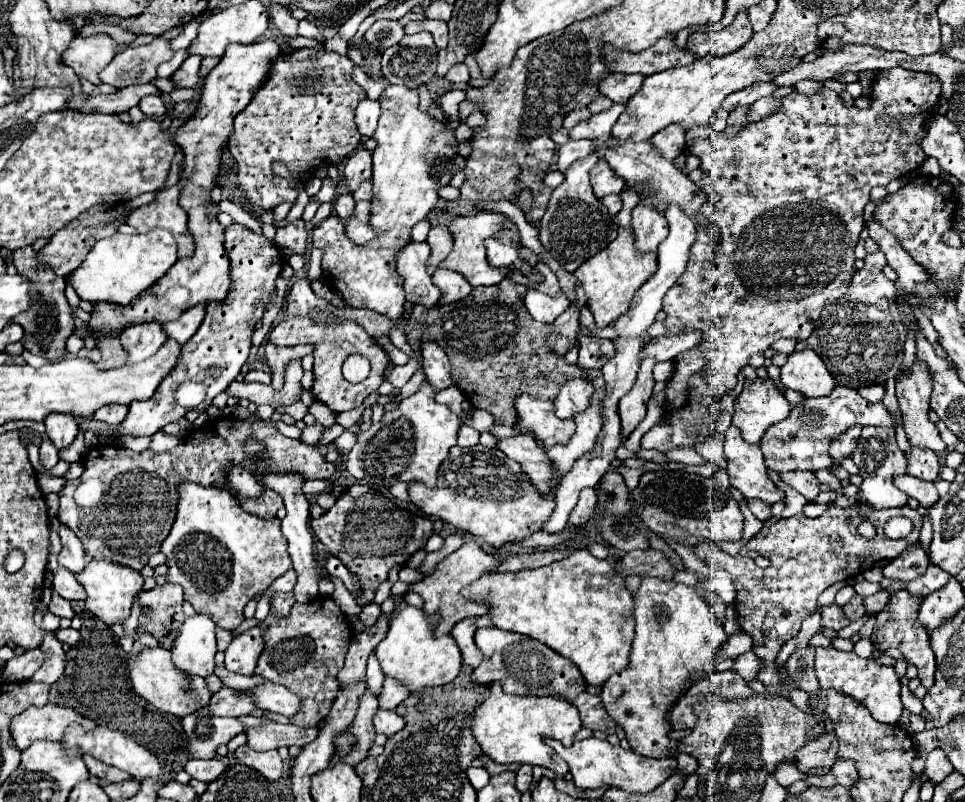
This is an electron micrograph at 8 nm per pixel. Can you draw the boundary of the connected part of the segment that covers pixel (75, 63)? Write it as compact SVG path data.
M76 34L72 44L62 52L62 64L70 66L80 78L100 86L98 72L114 58L118 52L118 44L106 36L106 34L92 34L92 36L80 36Z

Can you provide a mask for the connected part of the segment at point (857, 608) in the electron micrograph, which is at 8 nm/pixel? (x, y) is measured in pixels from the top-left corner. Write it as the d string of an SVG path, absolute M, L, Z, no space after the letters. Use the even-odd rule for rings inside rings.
M854 596L850 602L846 602L846 604L842 606L842 610L844 610L844 614L846 614L846 618L848 618L850 622L854 622L854 620L860 620L860 618L866 614L864 600L862 600L860 596Z

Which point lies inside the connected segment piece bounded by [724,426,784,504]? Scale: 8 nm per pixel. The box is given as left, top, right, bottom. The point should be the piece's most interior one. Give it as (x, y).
(746, 468)

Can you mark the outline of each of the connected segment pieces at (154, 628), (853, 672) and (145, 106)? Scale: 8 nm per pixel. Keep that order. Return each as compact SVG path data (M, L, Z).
M164 584L150 592L140 592L138 606L142 608L142 614L134 638L146 632L158 638L158 646L172 650L176 632L180 632L180 624L184 622L182 602L184 598L178 584Z
M830 646L816 648L816 676L824 690L844 692L864 704L874 720L882 724L898 724L904 706L900 700L900 678L892 666L880 666L874 658L860 658L854 652L840 652Z
M144 96L138 106L140 106L140 110L142 110L146 116L154 116L154 114L162 116L162 114L166 112L166 106L164 106L164 102L162 102L160 96Z

